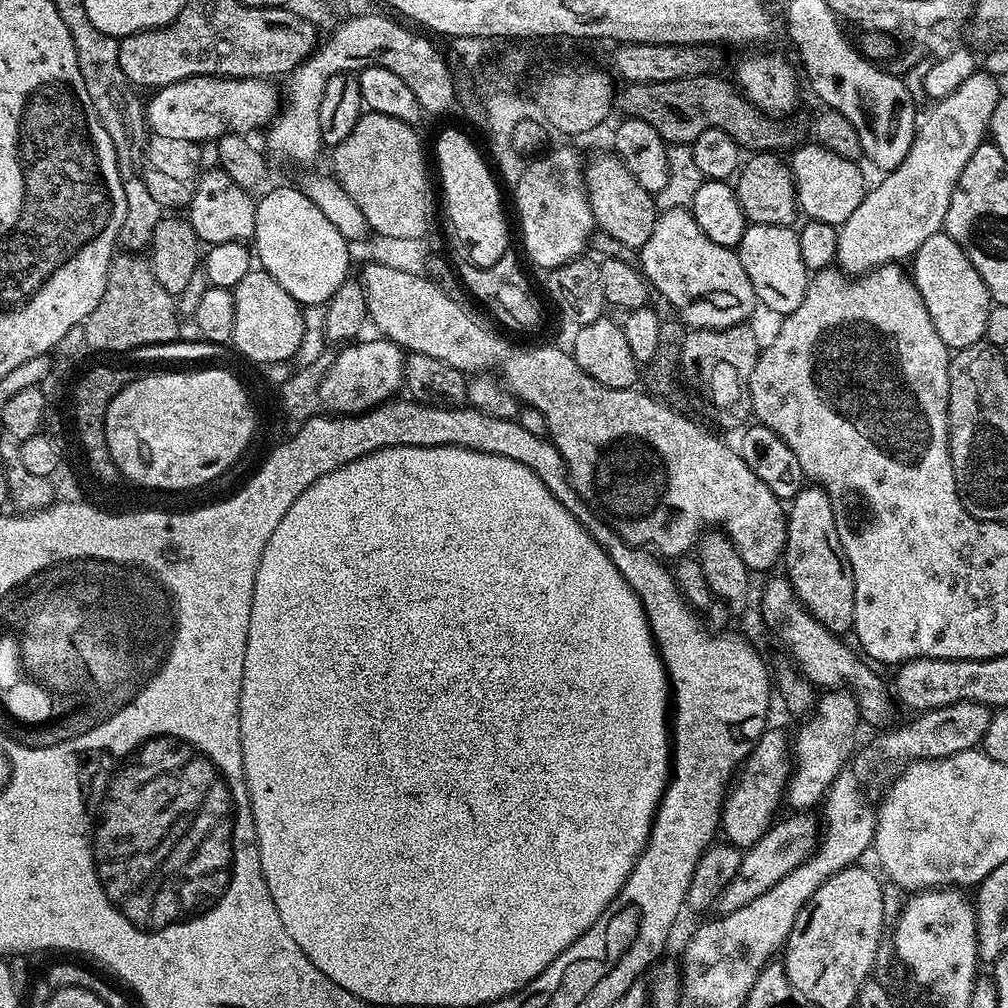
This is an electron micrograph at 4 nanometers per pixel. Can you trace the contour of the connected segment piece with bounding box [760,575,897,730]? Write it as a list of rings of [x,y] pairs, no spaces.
[[[783,575],[765,582],[764,593],[760,596],[760,612],[764,615],[770,631],[776,632],[780,628],[780,640],[784,643],[789,658],[793,660],[789,661],[804,679],[820,690],[831,690],[845,684],[858,702],[865,725],[873,724],[874,727],[880,728],[879,730],[884,730],[897,719],[895,718],[897,705],[886,680],[875,672],[877,669],[867,659],[861,658],[855,651],[852,653],[840,641],[843,639],[837,633],[826,630],[822,622],[815,620],[804,609],[804,605],[796,598],[792,584]]]

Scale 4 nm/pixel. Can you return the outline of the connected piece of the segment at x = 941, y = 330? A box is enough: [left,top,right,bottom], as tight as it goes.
[911,230,993,350]

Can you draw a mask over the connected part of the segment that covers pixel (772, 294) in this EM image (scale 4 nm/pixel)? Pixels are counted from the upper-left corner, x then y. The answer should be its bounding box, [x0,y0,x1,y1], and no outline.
[738,224,810,318]

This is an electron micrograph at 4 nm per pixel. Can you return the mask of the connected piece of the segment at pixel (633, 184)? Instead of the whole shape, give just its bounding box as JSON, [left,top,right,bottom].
[584,156,658,250]

